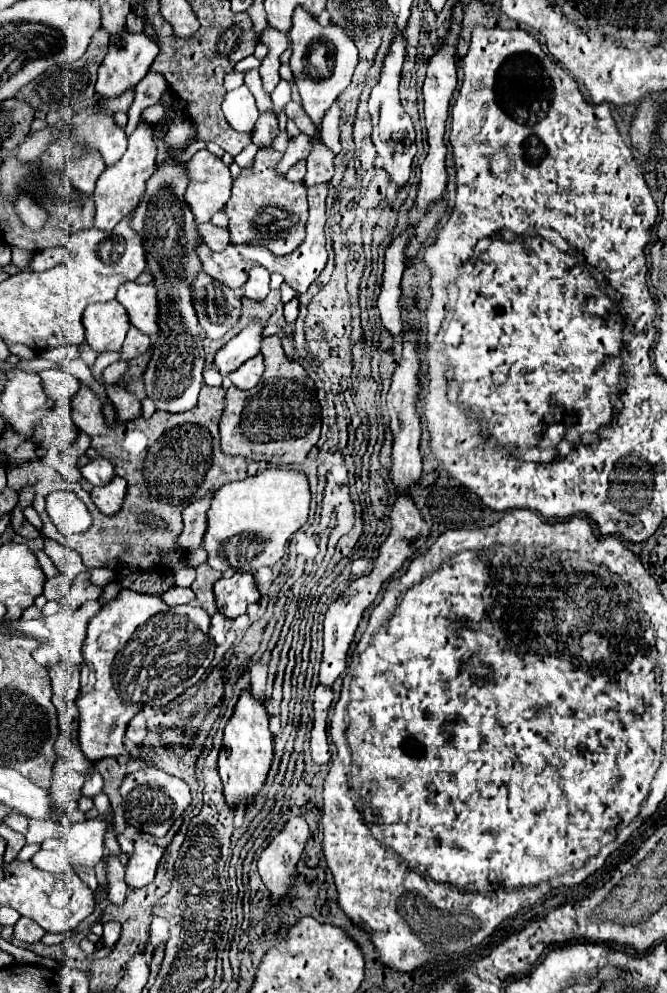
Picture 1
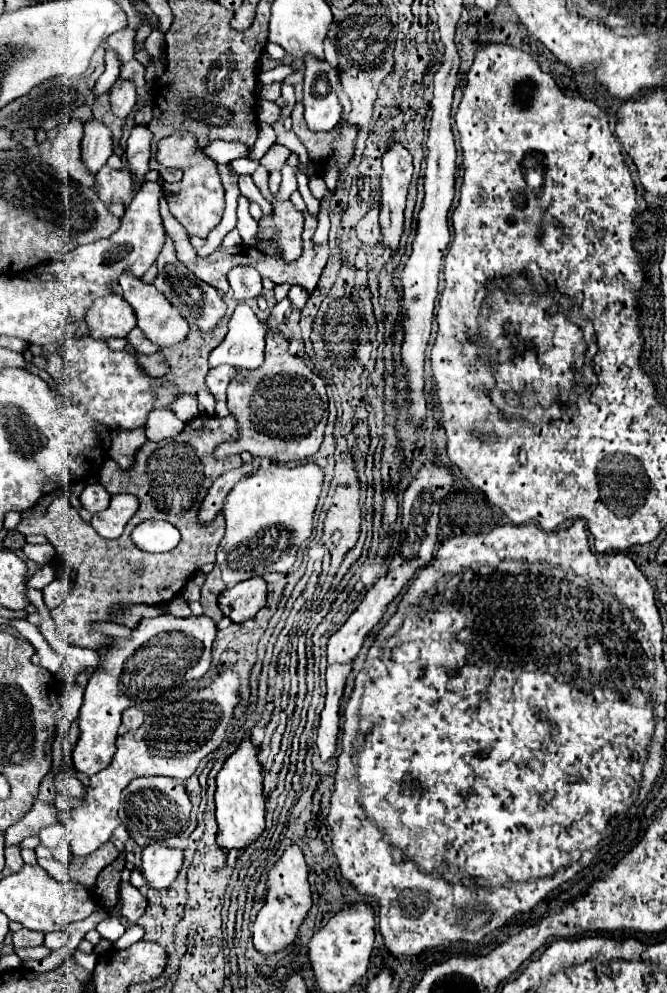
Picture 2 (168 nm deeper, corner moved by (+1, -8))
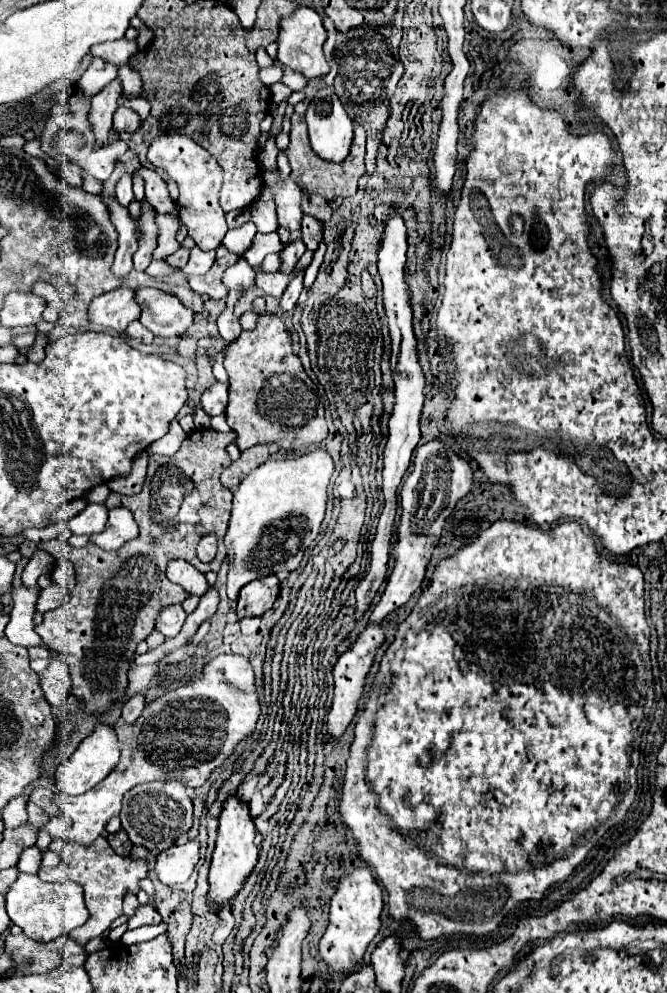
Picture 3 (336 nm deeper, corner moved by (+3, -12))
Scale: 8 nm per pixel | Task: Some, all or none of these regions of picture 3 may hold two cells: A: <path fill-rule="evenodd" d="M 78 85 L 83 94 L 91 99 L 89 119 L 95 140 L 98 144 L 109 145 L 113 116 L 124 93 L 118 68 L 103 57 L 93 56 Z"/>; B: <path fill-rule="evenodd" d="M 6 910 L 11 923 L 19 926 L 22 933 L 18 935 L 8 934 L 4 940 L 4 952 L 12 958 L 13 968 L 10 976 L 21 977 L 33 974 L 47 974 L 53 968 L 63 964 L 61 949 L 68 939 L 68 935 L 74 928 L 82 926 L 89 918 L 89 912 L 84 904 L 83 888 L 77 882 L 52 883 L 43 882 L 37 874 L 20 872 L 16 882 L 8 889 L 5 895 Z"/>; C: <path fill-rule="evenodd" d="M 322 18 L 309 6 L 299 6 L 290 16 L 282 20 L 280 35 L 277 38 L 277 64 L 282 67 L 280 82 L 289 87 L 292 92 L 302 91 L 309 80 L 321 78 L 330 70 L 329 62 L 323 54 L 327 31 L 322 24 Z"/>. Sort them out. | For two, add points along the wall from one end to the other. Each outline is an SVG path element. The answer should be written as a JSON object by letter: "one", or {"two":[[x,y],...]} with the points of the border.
{"A":{"two":[[117,77],[114,77],[90,98]]},"B":{"two":[[22,933],[39,942],[50,941],[60,934],[66,935]]},"C":{"two":[[282,67],[286,65],[294,71],[299,71],[308,80]]}}

